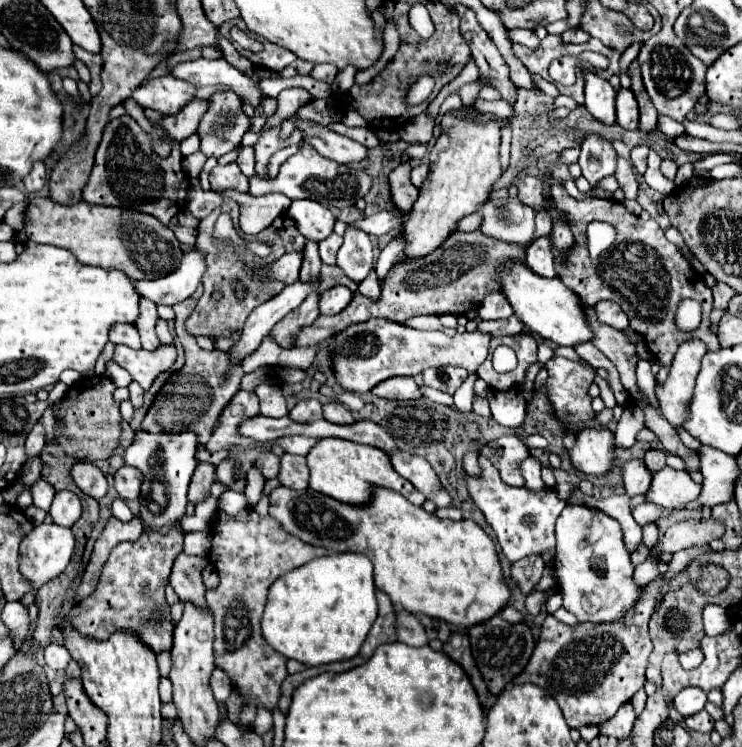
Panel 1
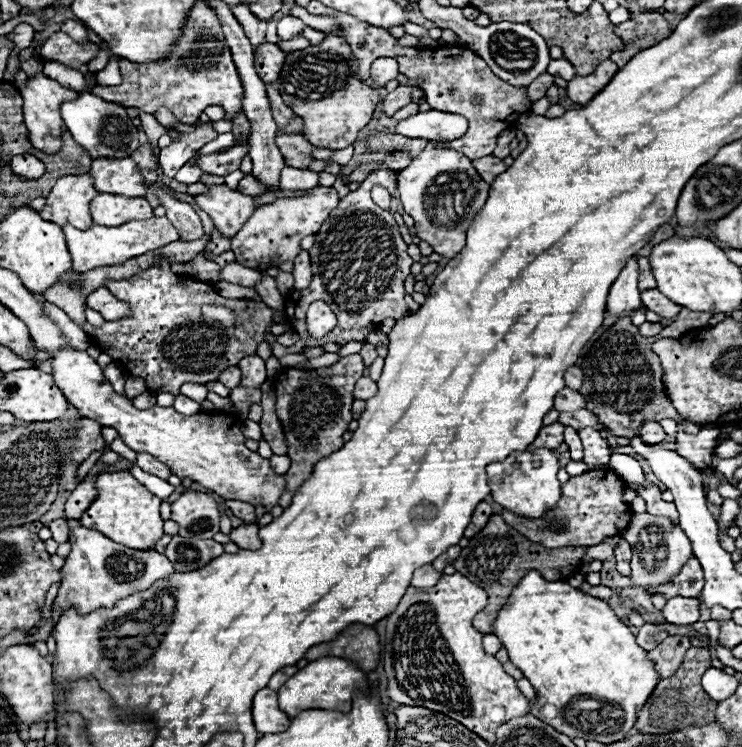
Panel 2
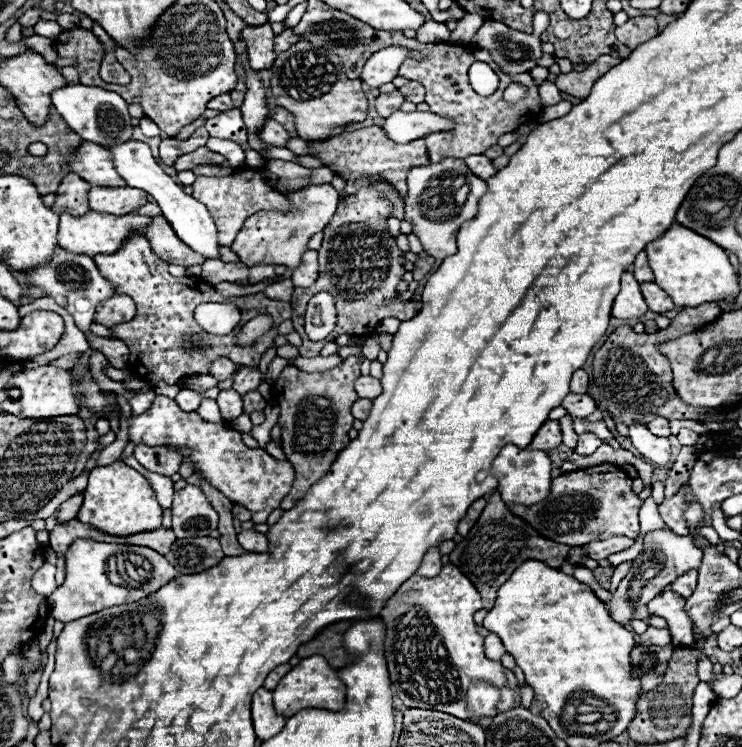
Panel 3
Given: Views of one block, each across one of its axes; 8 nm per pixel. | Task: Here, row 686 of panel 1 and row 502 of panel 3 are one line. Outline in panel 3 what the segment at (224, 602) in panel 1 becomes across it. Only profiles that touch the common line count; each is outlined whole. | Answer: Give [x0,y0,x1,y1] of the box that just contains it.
[128,396,294,524]

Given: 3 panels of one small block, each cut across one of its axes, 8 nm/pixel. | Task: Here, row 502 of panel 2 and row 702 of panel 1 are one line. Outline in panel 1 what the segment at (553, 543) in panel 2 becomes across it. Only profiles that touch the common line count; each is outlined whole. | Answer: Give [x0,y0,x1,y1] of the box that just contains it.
[514,572,688,728]

